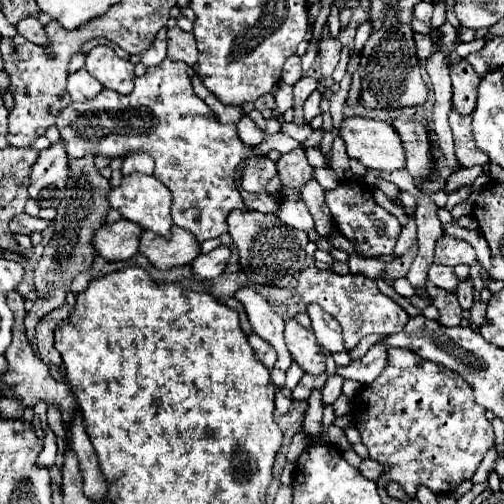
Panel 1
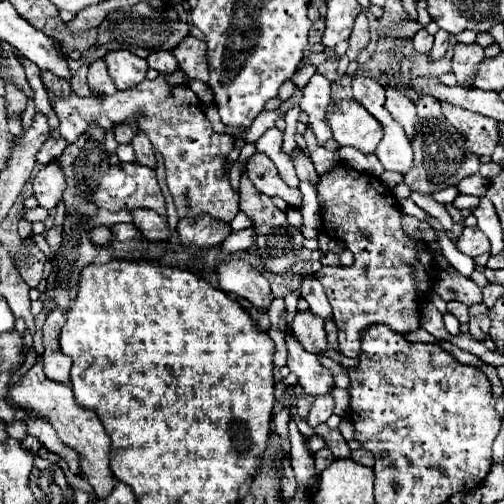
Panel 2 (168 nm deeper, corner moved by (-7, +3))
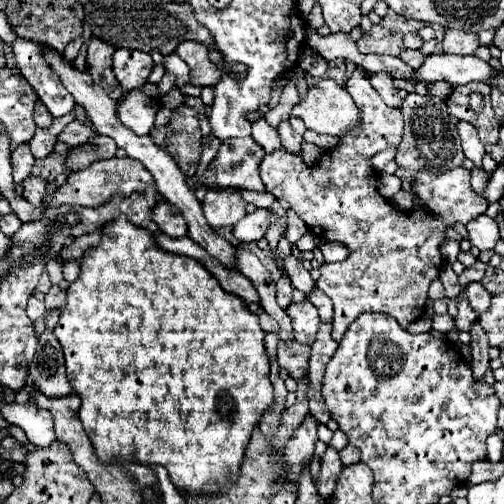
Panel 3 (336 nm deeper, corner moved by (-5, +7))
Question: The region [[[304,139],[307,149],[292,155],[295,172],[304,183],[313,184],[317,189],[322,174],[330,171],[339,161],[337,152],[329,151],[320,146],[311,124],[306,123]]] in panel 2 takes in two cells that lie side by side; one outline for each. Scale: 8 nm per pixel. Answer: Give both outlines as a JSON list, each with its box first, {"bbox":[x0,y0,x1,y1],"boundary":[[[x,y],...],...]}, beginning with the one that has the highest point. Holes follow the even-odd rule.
[{"bbox":[304,123,339,177],"boundary":[[[306,123],[306,132],[304,132],[304,139],[307,144],[307,149],[310,159],[316,172],[319,173],[320,177],[322,174],[330,171],[333,166],[339,161],[337,152],[329,151],[323,146],[320,146],[316,141],[316,135],[312,129],[311,124]]]},{"bbox":[292,151,321,189],"boundary":[[[300,151],[299,153],[292,155],[292,159],[298,178],[304,183],[313,184],[313,187],[317,189],[321,177],[314,169],[308,151]]]}]

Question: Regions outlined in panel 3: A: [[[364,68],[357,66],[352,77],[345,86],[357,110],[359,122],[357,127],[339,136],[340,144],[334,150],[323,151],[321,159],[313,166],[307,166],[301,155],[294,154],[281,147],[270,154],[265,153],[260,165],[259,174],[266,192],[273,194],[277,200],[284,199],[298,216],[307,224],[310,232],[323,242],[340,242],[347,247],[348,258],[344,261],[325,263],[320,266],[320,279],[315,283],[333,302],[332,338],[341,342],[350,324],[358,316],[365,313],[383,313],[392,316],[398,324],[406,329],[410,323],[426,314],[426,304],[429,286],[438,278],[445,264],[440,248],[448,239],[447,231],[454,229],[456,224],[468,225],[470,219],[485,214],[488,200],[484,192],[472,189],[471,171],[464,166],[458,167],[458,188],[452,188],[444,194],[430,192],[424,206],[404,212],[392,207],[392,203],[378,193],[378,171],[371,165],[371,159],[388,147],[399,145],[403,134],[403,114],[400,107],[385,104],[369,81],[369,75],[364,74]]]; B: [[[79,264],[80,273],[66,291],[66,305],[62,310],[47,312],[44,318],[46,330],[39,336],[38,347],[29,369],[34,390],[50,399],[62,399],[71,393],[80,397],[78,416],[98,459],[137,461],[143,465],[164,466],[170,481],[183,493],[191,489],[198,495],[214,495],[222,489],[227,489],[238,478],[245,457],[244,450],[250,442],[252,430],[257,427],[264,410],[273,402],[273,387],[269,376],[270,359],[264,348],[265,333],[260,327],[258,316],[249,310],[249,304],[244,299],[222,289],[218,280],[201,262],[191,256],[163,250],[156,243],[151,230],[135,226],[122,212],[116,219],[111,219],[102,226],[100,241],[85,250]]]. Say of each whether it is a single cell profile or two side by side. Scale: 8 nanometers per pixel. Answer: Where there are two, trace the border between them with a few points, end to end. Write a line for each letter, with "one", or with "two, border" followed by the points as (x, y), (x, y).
A: one
B: two, border (61, 310), (53, 333), (61, 346), (66, 377), (73, 392)

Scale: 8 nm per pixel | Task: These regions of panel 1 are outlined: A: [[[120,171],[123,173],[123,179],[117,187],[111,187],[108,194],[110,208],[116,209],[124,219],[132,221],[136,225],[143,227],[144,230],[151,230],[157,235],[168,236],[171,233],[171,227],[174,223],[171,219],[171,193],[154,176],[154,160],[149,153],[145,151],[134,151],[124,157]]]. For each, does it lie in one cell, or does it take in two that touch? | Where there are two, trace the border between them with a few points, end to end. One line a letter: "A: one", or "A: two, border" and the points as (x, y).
A: two, border (123, 175), (131, 173), (153, 175)

